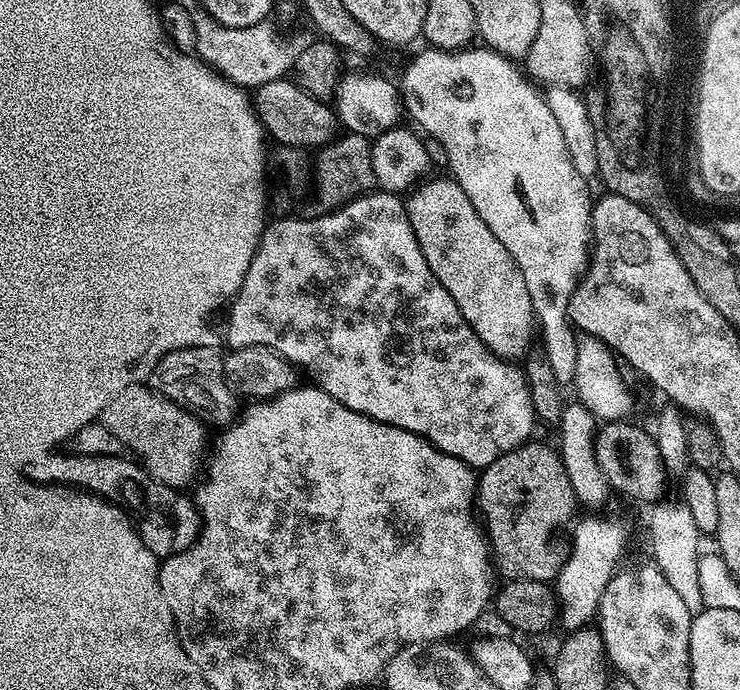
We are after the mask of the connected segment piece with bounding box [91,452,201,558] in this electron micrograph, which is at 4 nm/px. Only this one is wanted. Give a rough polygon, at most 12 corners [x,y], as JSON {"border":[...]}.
{"border":[[95,457],[91,495],[127,513],[147,550],[193,544],[187,495],[135,459]]}

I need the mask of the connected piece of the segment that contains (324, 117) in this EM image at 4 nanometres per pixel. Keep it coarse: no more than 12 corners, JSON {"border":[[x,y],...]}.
{"border":[[287,77],[252,101],[275,143],[323,147],[338,126],[325,101]]}

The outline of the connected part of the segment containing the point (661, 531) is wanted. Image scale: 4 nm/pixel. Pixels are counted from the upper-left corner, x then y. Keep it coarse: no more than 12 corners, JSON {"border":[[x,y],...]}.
{"border":[[679,499],[653,503],[651,559],[686,610],[705,609],[702,535]]}

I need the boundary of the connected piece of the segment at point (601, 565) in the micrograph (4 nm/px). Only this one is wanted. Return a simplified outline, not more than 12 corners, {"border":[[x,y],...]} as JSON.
{"border":[[620,520],[575,521],[554,581],[558,620],[591,625],[621,563]]}

